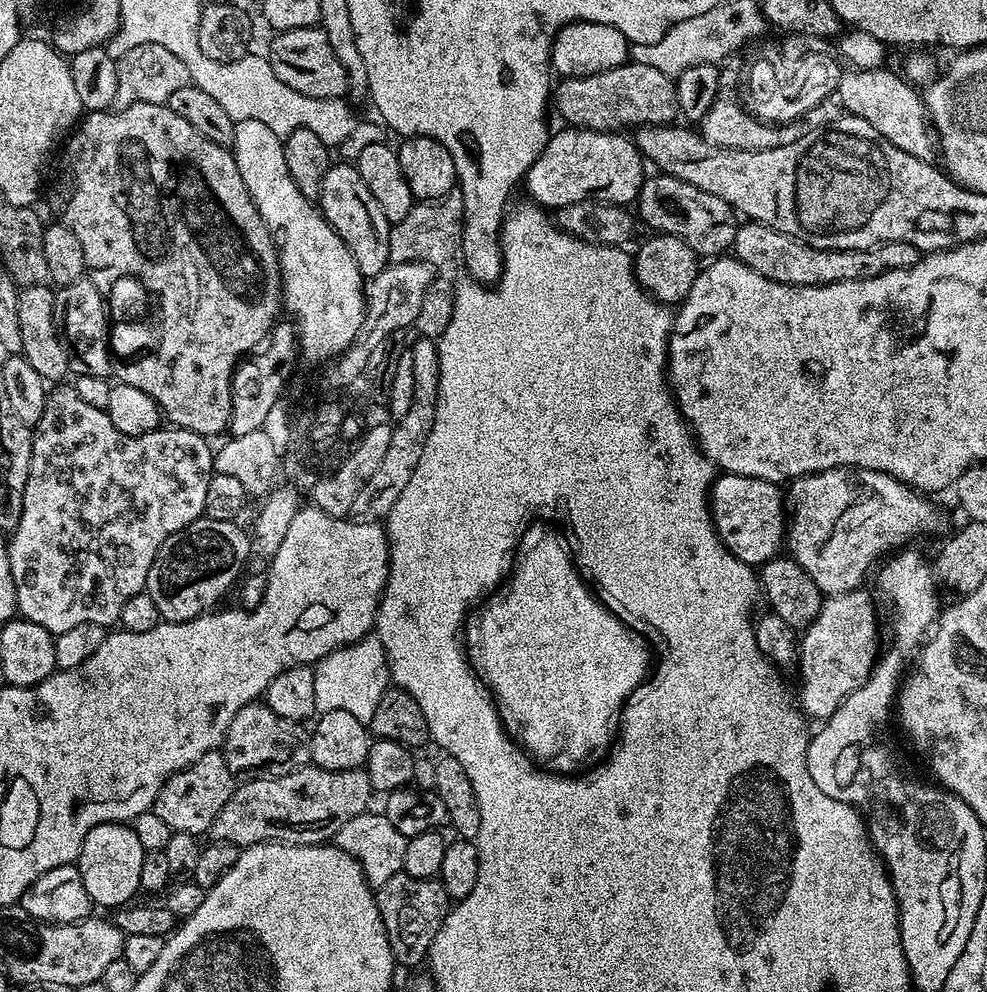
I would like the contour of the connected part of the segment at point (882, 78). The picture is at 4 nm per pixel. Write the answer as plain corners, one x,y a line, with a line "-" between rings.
883,66
876,69
850,68
843,71
836,93
837,99
847,113
870,122
894,146
931,163
937,157
938,150
923,97
905,77
888,69

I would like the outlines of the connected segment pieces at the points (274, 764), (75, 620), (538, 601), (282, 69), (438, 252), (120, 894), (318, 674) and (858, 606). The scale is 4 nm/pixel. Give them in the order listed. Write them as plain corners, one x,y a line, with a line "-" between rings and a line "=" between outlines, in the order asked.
264,702
247,704
234,714
222,751
232,773
240,778
284,776
305,767
312,758
309,729
290,718
278,718
278,714
274,714
274,710
270,710
=
56,386
49,391
48,401
42,410
42,418
34,426
32,457
28,477
24,483
22,514
18,526
11,529
8,540
10,574
14,574
14,590
18,594
16,611
23,619
38,622
38,626
42,626
53,634
65,632
73,626
82,626
82,622
94,622
105,626
115,625
122,614
122,606
126,606
129,598
134,598
134,594
145,591
144,583
150,574
150,566
162,542
166,542
166,538
170,538
178,530
190,526
195,520
204,516
206,486
210,486
210,478
214,474
213,445
208,445
211,443
197,432
175,426
161,426
155,432
144,432
141,436
122,434
122,430
118,430
118,426
110,422
105,409
95,408
82,402
82,398
78,398
75,387
60,387
64,386
=
555,535
554,537
548,536
545,540
538,541
519,560
520,557
515,561
514,567
511,569
510,575
507,577
503,587
493,591
469,615
462,629
462,639
466,645
466,655
468,663
472,666
472,671
476,673
484,687
492,693
492,699
496,702
496,712
500,716
500,722
504,726
504,731
515,739
516,743
528,753
529,757
535,758
537,761
540,759
541,762
539,761
539,763
541,765
547,766
560,774
572,774
579,769
576,768
579,764
587,762
588,756
594,755
595,752
605,751
604,753
607,753
609,751
610,745
614,740
614,733
618,728
618,717
621,715
625,700
628,699
628,695
639,684
644,683
649,675
648,644
644,641
647,639
643,635
633,632
627,624
623,624
620,618
615,616
603,602
596,600
594,594
584,591
580,581
572,573
567,547
=
320,26
299,27
298,30
279,32
274,36
266,55
274,74
292,90
312,98
339,99
349,89
345,68
333,52
=
459,190
448,192
437,200
421,200
413,203
410,214
402,222
392,225
390,230
391,263
422,263
429,266
444,264
452,255
460,252
460,243
464,241
464,203
=
124,822
99,824
86,834
80,847
78,867
82,874
82,883
86,885
86,894
90,894
93,905
119,909
127,905
132,895
140,892
138,878
142,870
144,857
142,842
134,835
134,830
=
375,634
363,636
358,642
326,654
314,666
314,706
317,713
346,710
346,714
354,714
358,722
371,725
374,710
378,710
378,702
382,702
389,687
386,650
=
864,590
827,597
817,617
803,629
798,640
798,704
805,717
827,722
844,699
867,682
881,648
876,608

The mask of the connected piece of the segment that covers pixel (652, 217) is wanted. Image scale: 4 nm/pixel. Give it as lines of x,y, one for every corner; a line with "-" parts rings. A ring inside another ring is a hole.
649,175
640,188
638,197
638,205
640,204
639,219
641,221
644,219
652,227
653,233
682,238
682,242
686,242
686,246
690,246
690,250
694,250
697,257
719,258
725,255
732,247
738,227
734,209
722,198
714,198
714,194
706,194
706,190
698,190
698,186
690,186
690,182
682,182
673,176
655,175

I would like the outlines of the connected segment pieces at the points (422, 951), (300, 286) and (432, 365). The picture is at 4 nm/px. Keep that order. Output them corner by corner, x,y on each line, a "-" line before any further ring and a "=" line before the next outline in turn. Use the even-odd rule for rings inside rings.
404,872
394,874
390,882
375,889
378,914
386,926
392,957
403,968
416,968
428,959
428,951
446,918
450,897
439,878
410,878
=
237,120
230,151
236,157
238,174
242,174
246,190
250,190
250,198
258,214
262,214
262,222
266,222
272,241
276,243
276,253
280,256
282,308
293,316
299,355
308,360
331,361
351,346
359,327
363,325
366,280
360,275
358,262
354,262
354,254
350,254
346,242
330,226
319,207
307,200
298,186
294,186
294,178
290,178
290,170
286,170
283,139
270,130
270,126
253,120
=
417,339
417,344
410,348
414,358
414,402
410,402
410,410
402,414
392,424
390,434
390,450
382,458
378,470
370,474
370,482
358,490
355,511
364,518
384,518
402,498
402,490
406,490
406,482
410,482
410,474
414,474
414,466
418,466
418,458
422,458
422,446
426,446
426,438
432,429
434,414
438,406
438,382
440,381
440,359
435,339

